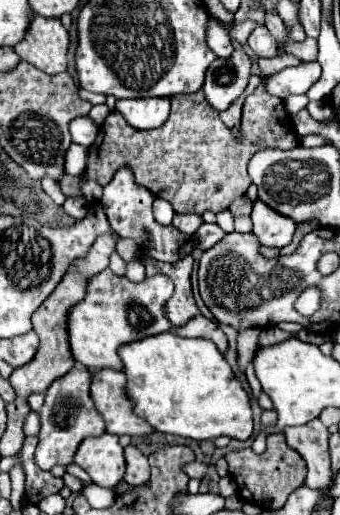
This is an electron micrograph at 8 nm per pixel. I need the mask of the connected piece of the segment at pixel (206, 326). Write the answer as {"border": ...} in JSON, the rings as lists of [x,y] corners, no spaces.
{"border":[[[193,316],[187,324],[179,326],[179,328],[171,328],[175,334],[179,336],[193,336],[193,338],[209,338],[215,342],[215,346],[219,348],[219,352],[227,350],[227,338],[223,334],[223,330],[217,326],[217,322],[205,318],[205,316]]]}

